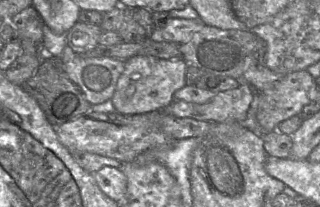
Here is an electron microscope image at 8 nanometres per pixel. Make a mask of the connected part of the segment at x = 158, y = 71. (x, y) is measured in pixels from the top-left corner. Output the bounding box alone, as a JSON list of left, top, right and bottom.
[111,55,188,114]

